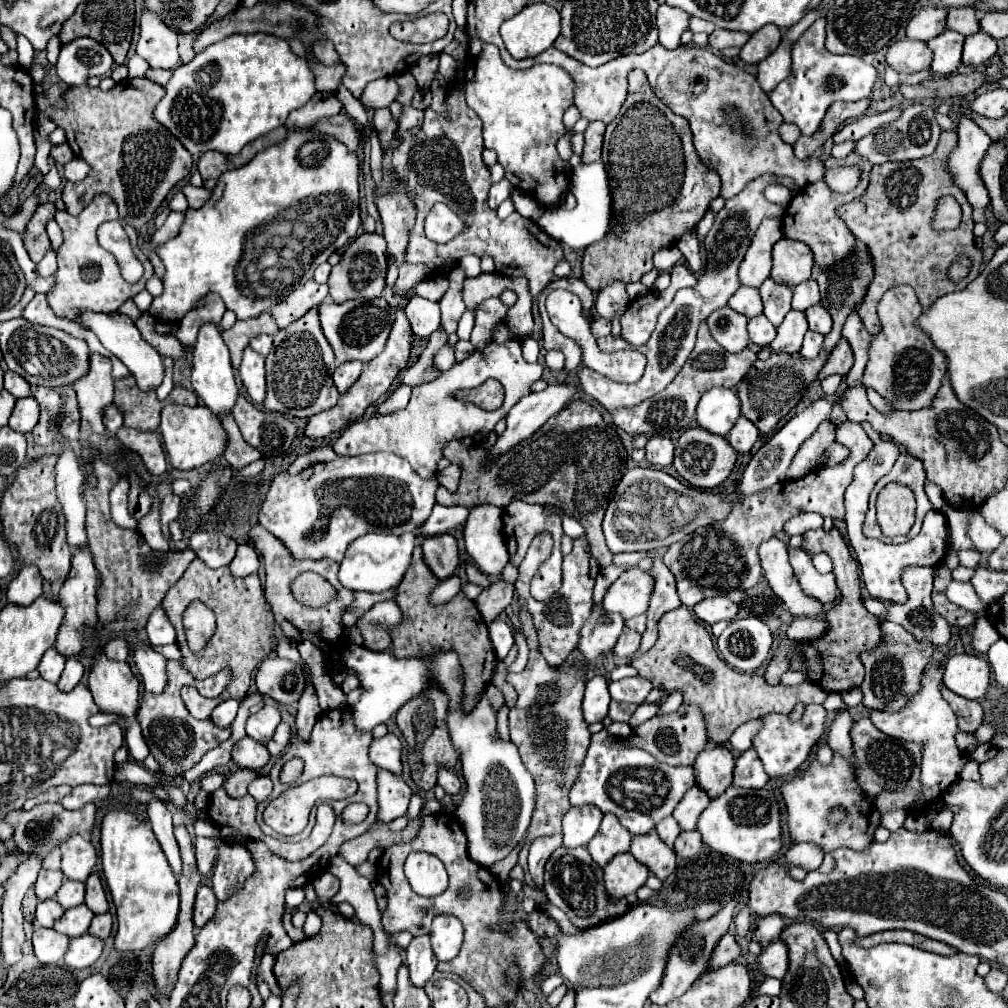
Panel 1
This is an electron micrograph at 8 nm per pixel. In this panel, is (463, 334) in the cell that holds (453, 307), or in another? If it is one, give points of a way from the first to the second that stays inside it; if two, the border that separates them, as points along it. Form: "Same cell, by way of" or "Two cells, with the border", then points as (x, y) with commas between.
Two cells, with the border (456, 333), (458, 322), (460, 321), (462, 314), (467, 309)

